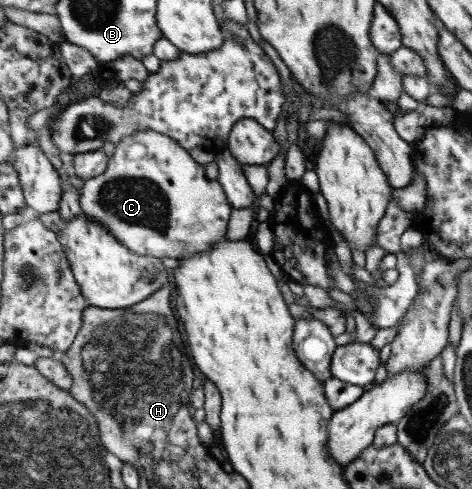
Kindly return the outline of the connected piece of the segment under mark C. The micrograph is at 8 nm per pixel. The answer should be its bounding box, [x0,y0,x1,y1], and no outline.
[81,129,232,260]

